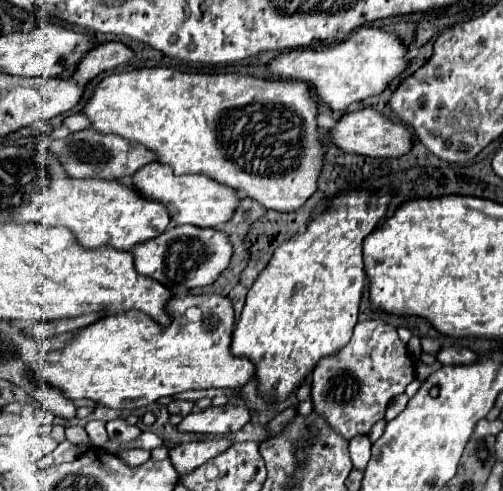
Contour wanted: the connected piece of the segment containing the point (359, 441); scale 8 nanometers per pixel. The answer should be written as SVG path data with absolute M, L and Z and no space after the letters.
M357 435L349 441L349 453L353 467L363 471L367 467L367 461L371 457L371 439L367 435Z

